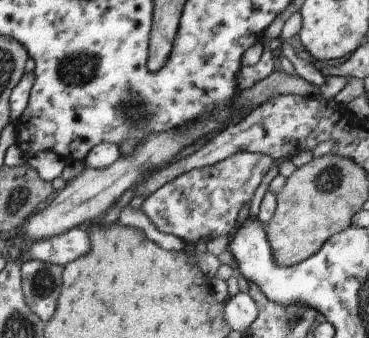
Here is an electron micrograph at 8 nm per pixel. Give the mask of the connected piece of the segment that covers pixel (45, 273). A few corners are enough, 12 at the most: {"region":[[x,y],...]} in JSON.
{"region":[[20,262],[22,297],[47,322],[61,286],[59,265]]}

